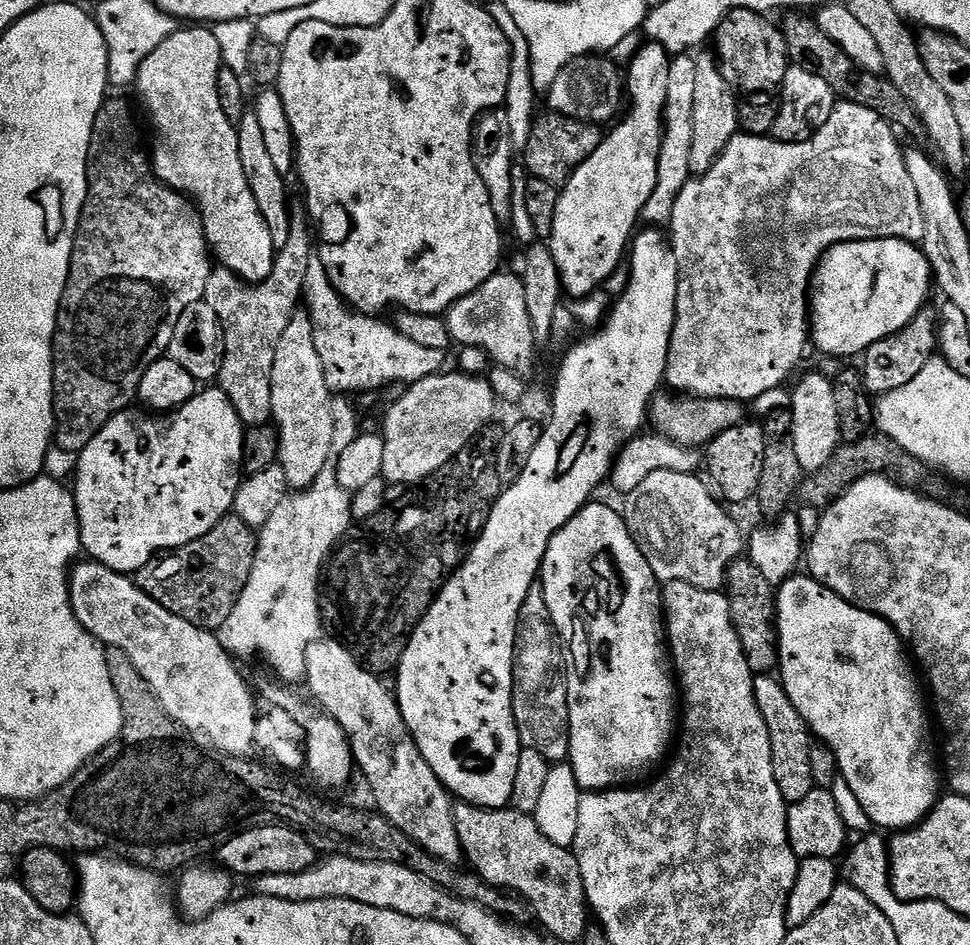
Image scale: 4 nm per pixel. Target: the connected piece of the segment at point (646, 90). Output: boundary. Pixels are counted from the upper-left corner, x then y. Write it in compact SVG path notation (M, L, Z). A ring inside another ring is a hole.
M641 43L634 57L627 65L626 92L632 95L632 109L628 117L601 139L598 150L574 170L568 183L560 188L558 210L554 210L554 230L550 237L552 257L558 266L560 282L569 297L588 296L591 292L603 289L604 283L625 259L630 241L641 223L641 212L654 192L658 182L659 152L662 150L665 134L665 108L667 106L667 87L670 86L670 53L660 44Z

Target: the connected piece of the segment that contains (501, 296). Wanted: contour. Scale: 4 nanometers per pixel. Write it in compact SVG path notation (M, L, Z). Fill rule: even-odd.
M507 270L489 278L478 290L466 294L448 309L446 313L449 334L457 345L465 348L481 348L489 361L501 368L511 368L527 374L536 360L538 341L532 323L530 310L526 310L524 281L519 275L511 276Z

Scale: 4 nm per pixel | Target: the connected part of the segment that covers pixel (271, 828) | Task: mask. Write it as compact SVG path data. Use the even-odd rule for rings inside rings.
M267 824L231 836L218 853L218 864L237 877L269 876L270 874L298 874L317 863L318 853L295 828L284 824Z

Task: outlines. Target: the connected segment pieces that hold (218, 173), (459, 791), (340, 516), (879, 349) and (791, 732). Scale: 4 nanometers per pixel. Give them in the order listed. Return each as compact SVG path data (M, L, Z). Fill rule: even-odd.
M184 26L166 38L166 42L162 42L162 46L158 46L146 62L142 62L134 88L140 91L140 100L156 131L156 141L150 147L152 171L167 188L183 192L199 208L211 255L249 284L259 284L270 274L278 249L270 238L270 229L266 226L266 218L262 218L262 210L258 210L258 202L254 202L250 182L246 182L246 170L242 170L242 157L238 155L236 125L222 112L218 98L221 67L218 41L212 28Z
M591 334L585 335L581 344L571 345L567 352L572 355L572 360L561 359L558 364L558 367L564 372L564 376L554 376L556 389L552 392L552 421L548 425L546 423L543 425L540 441L534 454L530 454L530 462L526 466L526 470L522 470L520 477L501 491L483 532L476 537L476 543L470 549L469 558L448 579L448 585L437 594L430 610L421 618L420 625L412 631L406 650L400 659L398 669L400 681L397 682L396 688L394 684L394 695L400 702L402 718L410 730L422 758L426 758L430 770L434 770L434 774L440 779L441 784L457 801L473 804L476 808L507 808L512 803L514 780L517 777L522 749L519 730L516 726L515 710L512 708L513 672L516 668L516 627L519 626L519 611L522 610L523 603L530 594L532 586L537 583L550 538L554 538L557 530L566 526L566 522L570 522L570 518L574 518L574 514L578 514L585 504L593 499L592 491L603 480L605 482L609 479L613 465L620 455L622 442L628 442L628 432L632 432L638 437L645 431L650 420L652 402L661 391L668 374L668 360L604 360L604 336L600 336L600 340L596 340ZM580 364L596 364L596 368L580 368Z
M331 460L311 487L286 496L259 531L250 580L238 606L218 629L220 645L236 658L264 656L285 685L303 681L308 647L322 636L320 583L327 558L351 529L352 514L363 522L386 506L386 490L387 481L380 476L351 496L338 482L336 463ZM259 588L261 597L252 596Z
M925 310L915 316L902 330L874 342L874 346L862 353L864 389L876 398L886 395L887 392L902 390L906 382L914 382L914 378L922 374L922 366L926 366L926 362L930 362L937 352L938 316L935 311Z
M760 674L754 679L754 694L762 718L766 718L766 730L770 730L770 750L774 758L774 782L782 790L782 798L789 804L796 804L816 787L814 770L810 766L810 754L814 737L808 723L794 710L794 702L786 694L783 684L772 674Z

